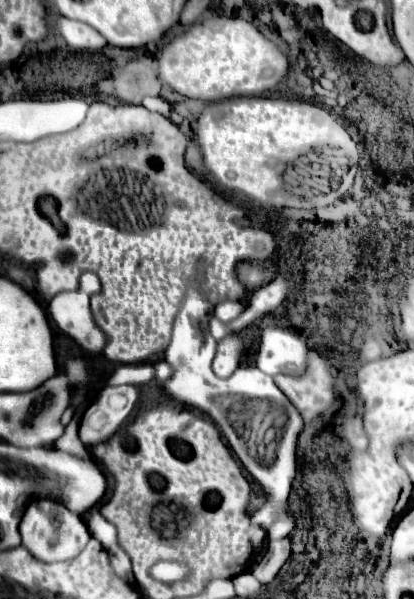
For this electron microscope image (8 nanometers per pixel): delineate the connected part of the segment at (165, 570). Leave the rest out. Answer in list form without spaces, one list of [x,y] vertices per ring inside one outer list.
[[[157,561],[151,567],[151,577],[163,583],[177,583],[185,581],[191,575],[191,569],[179,561]]]

